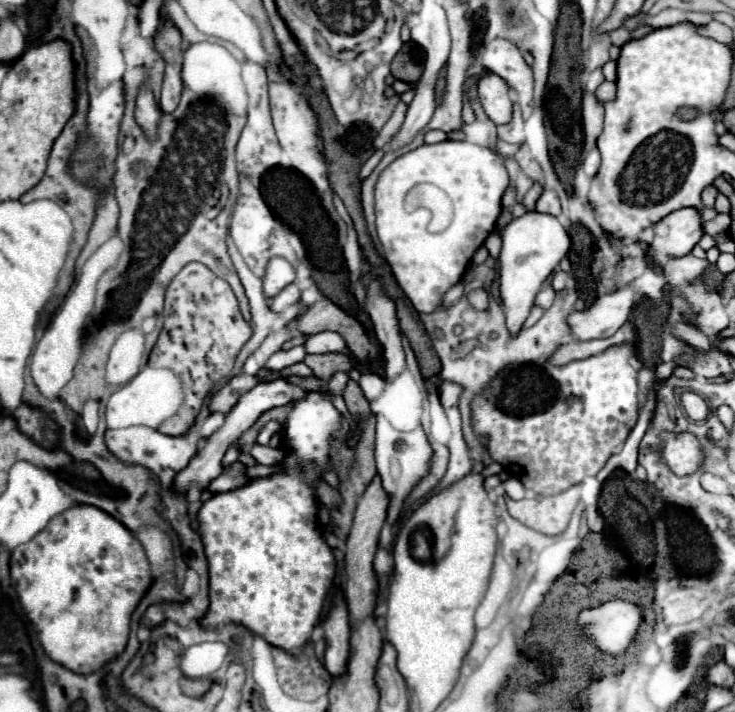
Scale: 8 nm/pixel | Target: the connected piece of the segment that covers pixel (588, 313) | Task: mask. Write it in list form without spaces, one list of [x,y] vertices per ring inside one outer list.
[[[623,288],[611,294],[605,294],[595,300],[583,312],[569,314],[569,326],[577,340],[609,338],[613,336],[629,318],[637,302],[633,288]]]

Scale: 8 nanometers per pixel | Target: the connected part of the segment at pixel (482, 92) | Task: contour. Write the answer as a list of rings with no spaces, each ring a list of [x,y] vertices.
[[[487,72],[477,82],[477,92],[485,114],[495,124],[507,124],[511,120],[511,98],[509,98],[505,80]]]

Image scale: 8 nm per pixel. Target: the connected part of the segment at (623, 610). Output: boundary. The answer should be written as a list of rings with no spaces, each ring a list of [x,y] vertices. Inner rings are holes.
[[[609,600],[597,608],[581,610],[577,626],[585,638],[591,638],[597,650],[609,656],[619,656],[633,642],[641,620],[643,608],[639,604]]]

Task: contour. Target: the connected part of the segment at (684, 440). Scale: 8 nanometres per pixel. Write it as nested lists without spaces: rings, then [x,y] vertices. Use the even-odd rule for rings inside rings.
[[[661,432],[659,460],[675,474],[689,476],[695,474],[705,460],[701,442],[691,432]]]

